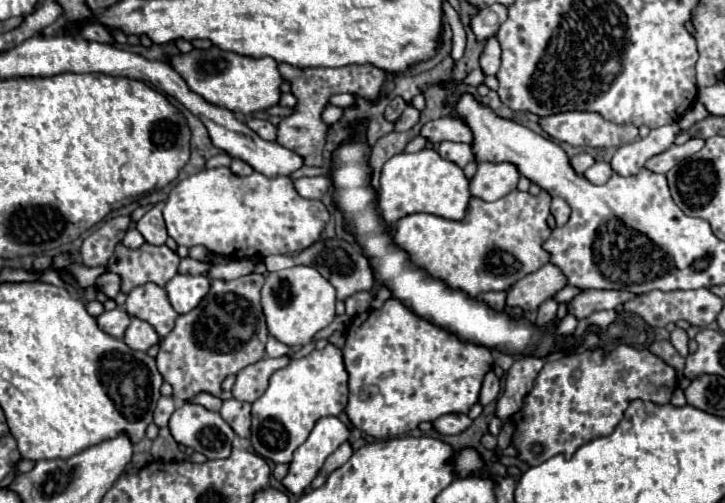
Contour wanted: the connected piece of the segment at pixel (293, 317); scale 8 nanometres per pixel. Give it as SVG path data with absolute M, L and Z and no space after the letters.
M299 265L265 275L261 305L269 335L289 347L301 347L307 345L319 329L327 327L335 319L335 287L321 277L317 269Z

